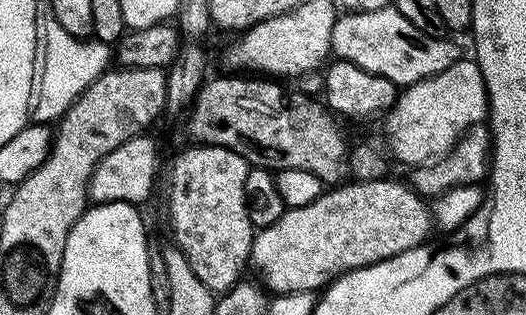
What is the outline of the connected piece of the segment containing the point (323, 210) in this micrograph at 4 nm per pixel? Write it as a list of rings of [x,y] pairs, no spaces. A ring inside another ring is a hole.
[[[392,180],[341,183],[321,192],[320,197],[306,207],[285,208],[278,223],[259,230],[252,239],[250,265],[256,268],[263,288],[272,295],[320,291],[345,273],[364,269],[423,246],[427,242],[424,240],[434,233],[434,218],[429,202],[411,184],[404,182],[403,185],[400,181]]]

